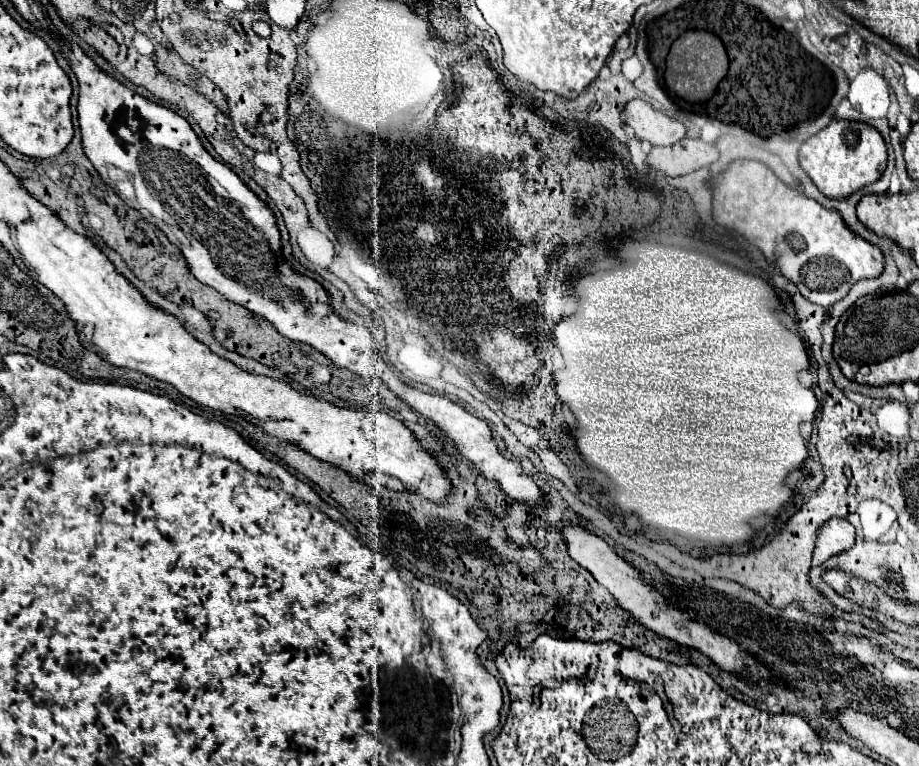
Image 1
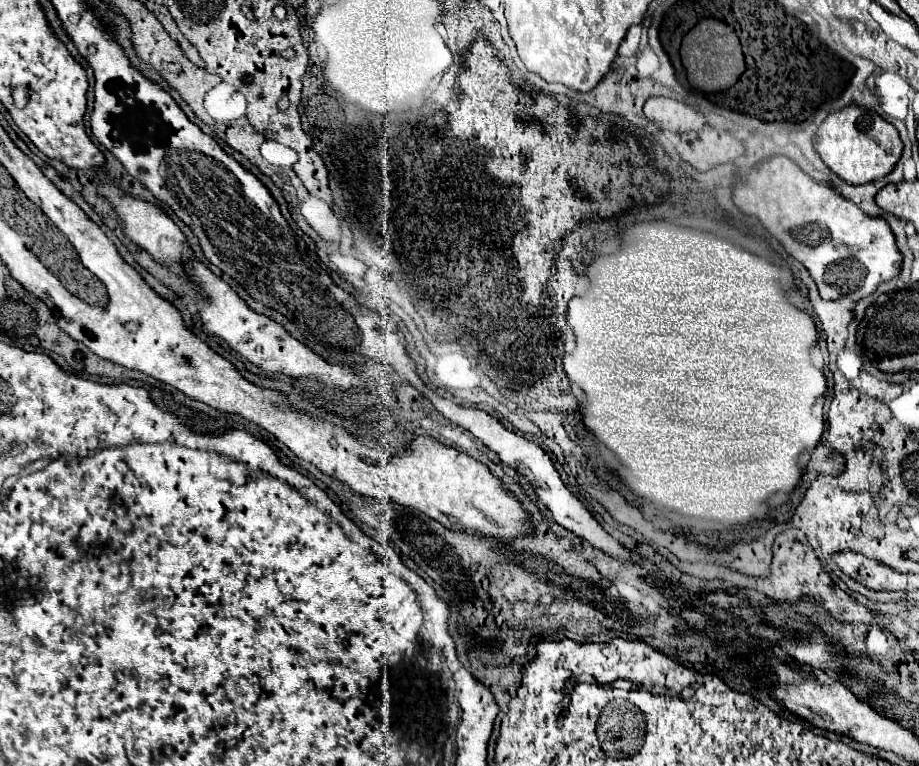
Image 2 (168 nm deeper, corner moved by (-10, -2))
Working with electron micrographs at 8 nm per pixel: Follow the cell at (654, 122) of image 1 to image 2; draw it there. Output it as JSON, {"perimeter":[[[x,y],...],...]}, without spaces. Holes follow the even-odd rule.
{"perimeter":[[[650,97],[644,105],[644,113],[650,123],[658,125],[660,129],[670,129],[676,133],[700,131],[706,125],[702,113],[670,97]]]}

